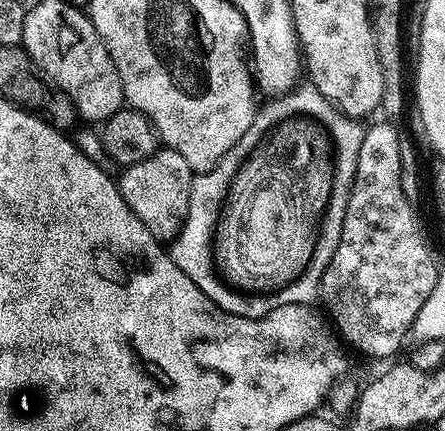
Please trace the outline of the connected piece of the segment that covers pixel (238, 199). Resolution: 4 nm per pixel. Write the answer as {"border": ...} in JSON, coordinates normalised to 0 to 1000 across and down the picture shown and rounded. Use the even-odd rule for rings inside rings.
{"border":[[[663,271],[652,281],[656,281],[656,285],[645,285],[649,281],[629,283],[625,292],[598,316],[591,329],[582,334],[582,341],[546,376],[546,385],[539,387],[537,399],[528,404],[526,420],[519,422],[517,443],[510,445],[506,487],[497,501],[497,543],[488,555],[488,592],[490,599],[494,592],[501,603],[497,603],[494,610],[490,603],[488,619],[497,631],[499,645],[508,650],[521,668],[535,671],[546,680],[620,677],[627,668],[649,664],[661,647],[676,643],[681,629],[694,617],[697,601],[703,596],[706,564],[717,541],[717,517],[726,508],[726,492],[744,457],[748,350],[739,339],[739,323],[730,311],[728,297],[681,271]]]}

